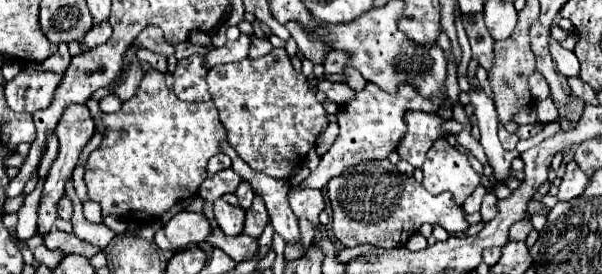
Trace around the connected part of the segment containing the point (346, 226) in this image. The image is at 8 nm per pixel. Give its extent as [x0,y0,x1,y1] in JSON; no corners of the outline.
[327,158,469,248]

